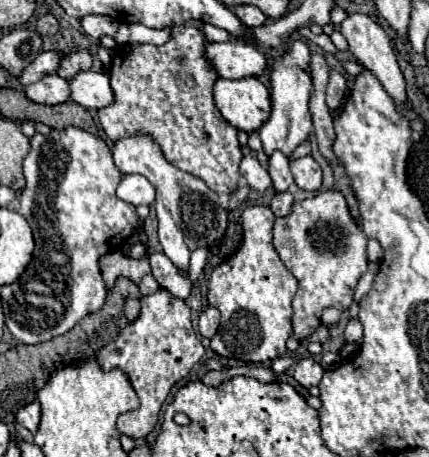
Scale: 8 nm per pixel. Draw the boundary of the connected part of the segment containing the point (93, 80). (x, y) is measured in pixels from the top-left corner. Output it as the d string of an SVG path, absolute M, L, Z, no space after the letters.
M94 70L78 72L70 80L70 90L72 90L70 100L86 108L100 110L114 102L114 94L106 72L94 72Z

